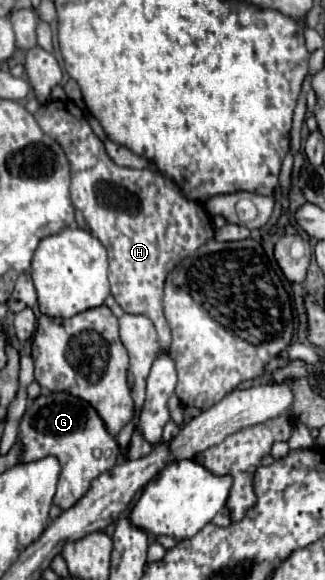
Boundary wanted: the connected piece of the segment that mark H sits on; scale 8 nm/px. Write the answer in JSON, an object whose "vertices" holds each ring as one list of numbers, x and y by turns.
{"vertices":[[50,100,46,104,40,106,40,110,34,114,36,122,40,124,40,128,52,136,66,152,66,158,70,162,70,196,72,196,72,204,76,208,76,222,82,230,90,232,94,238,98,238,104,248,108,250,108,262,110,262,110,286,112,286,112,296,116,298,116,302,120,304,120,308,128,314,142,314,148,316,158,332,158,344,160,344,160,354,152,364,150,376,148,376,148,392,146,392,146,404,142,408,140,414,140,430,144,434,144,438,150,444,158,444,162,442,162,430,164,424,170,418,170,410,168,410,168,402,174,396,176,390,176,364,170,356,170,326,162,314,162,290,164,290,164,278,166,274,186,256,190,256,192,252,196,252,206,240,210,240,214,236,214,228,210,222,208,212,204,210,202,204,198,202,190,202,186,198,182,198,182,194,178,192,178,186,164,178,160,172,150,170,150,168,118,168,106,154,104,144,100,142,100,138,92,132,84,112,70,100]]}

